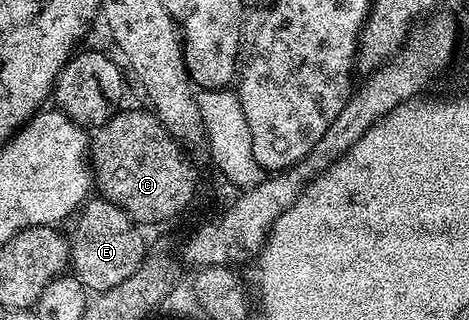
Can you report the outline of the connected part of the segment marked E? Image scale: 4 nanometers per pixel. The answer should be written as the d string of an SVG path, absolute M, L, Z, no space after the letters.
M92 198L79 209L75 220L76 229L70 235L70 265L85 289L93 293L108 291L126 282L138 270L144 258L146 240L140 237L141 229L123 208L103 198Z

